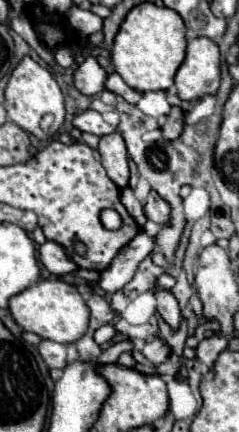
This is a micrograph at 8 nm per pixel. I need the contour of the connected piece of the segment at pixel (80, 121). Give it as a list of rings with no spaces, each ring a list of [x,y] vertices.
[[[84,110],[82,114],[76,114],[74,120],[72,120],[72,124],[74,124],[78,130],[88,132],[88,134],[96,134],[96,136],[104,136],[104,134],[110,134],[110,132],[116,130],[114,126],[106,124],[106,122],[102,120],[102,116],[100,116],[98,112],[94,112],[94,110]]]

